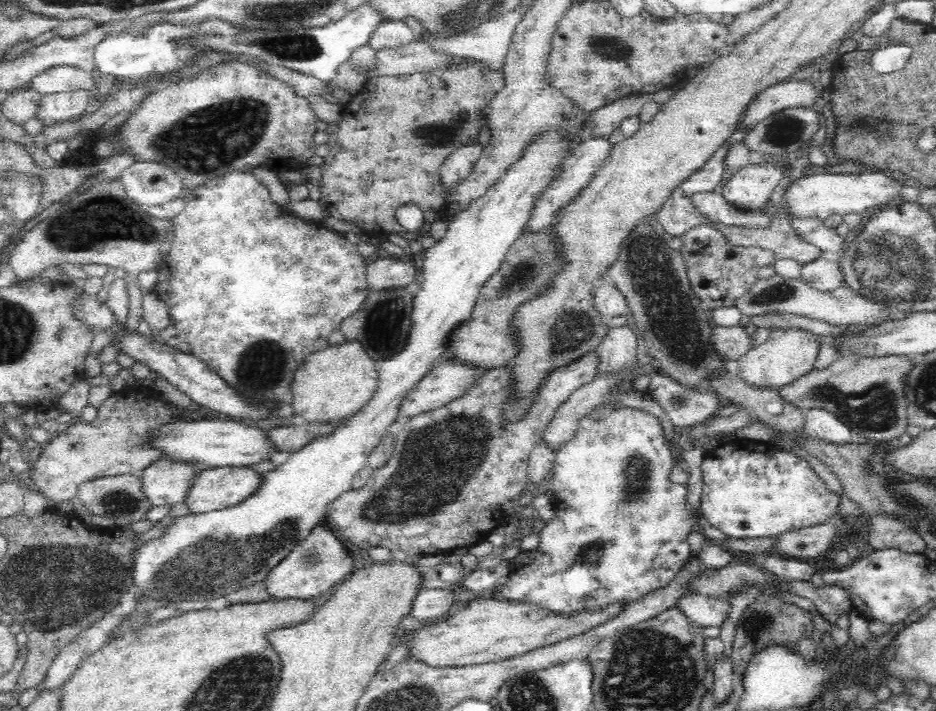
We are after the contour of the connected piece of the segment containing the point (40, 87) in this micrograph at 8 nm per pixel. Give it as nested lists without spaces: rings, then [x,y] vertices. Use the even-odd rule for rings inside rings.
[[[50,67],[28,80],[25,87],[47,95],[72,88],[92,88],[90,74],[74,67]]]

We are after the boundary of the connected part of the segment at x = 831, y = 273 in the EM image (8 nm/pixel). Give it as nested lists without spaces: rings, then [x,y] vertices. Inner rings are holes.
[[[816,258],[814,261],[802,264],[798,280],[816,291],[827,293],[842,287],[840,271],[837,269],[836,260],[828,262],[828,260]]]

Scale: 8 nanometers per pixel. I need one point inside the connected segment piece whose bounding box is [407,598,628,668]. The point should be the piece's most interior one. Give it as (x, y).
(489, 630)

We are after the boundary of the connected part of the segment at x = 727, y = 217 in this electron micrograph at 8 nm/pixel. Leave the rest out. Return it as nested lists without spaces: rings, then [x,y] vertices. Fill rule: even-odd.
[[[694,192],[688,198],[692,201],[692,205],[698,209],[698,212],[716,222],[753,226],[754,228],[768,222],[768,217],[763,211],[744,212],[734,209],[720,192]]]

